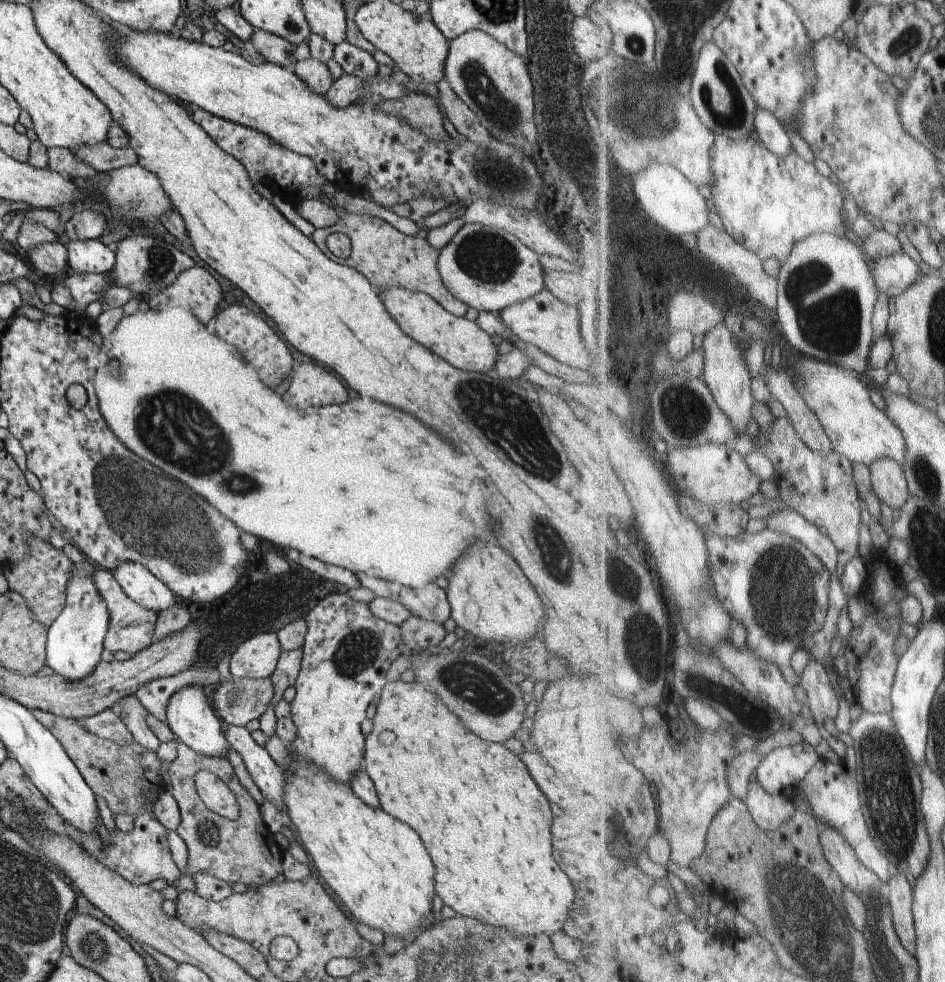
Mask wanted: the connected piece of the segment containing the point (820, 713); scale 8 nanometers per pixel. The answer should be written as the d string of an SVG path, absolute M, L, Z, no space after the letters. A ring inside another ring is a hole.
M809 652L810 663L802 674L801 685L807 691L808 705L814 719L825 727L832 728L834 718L840 714L840 696L832 684L826 664L822 664L812 652Z

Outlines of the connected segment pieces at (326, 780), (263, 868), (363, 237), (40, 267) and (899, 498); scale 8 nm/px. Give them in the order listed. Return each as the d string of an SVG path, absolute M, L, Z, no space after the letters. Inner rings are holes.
M292 754L288 756L288 767L290 769L283 776L285 811L296 826L302 848L310 856L312 866L316 868L322 882L336 894L344 910L350 912L350 916L356 918L356 921L382 930L385 937L396 935L412 942L415 936L416 940L418 930L422 928L426 916L432 912L432 898L435 894L435 870L422 840L416 836L416 832L412 832L412 828L406 828L406 824L392 820L392 816L386 816L380 808L368 808L358 798L358 794L352 792L352 786L336 782L326 770L318 768L316 764Z
M178 741L178 756L170 764L169 792L174 796L180 810L180 826L176 832L182 836L188 848L188 866L185 874L198 874L208 872L225 883L236 884L242 882L248 886L268 884L281 874L282 849L276 844L272 833L264 824L260 815L260 808L246 788L240 784L232 764L226 756L212 758L202 756L188 748L187 744ZM208 770L222 778L228 788L234 792L240 816L236 820L224 818L206 808L200 800L195 786L197 772Z
M340 212L340 220L336 224L315 229L311 239L328 258L339 260L344 266L358 270L377 291L400 287L412 292L426 293L451 315L464 317L468 312L469 306L456 300L444 286L438 272L441 251L433 248L426 239L406 236L380 218L347 212ZM333 232L342 232L350 238L351 257L339 260L326 247L326 238Z
M59 240L40 244L26 250L26 253L43 280L57 278L68 272L67 248Z
M880 458L871 465L874 490L895 511L899 511L911 499L913 492L904 464L896 458Z

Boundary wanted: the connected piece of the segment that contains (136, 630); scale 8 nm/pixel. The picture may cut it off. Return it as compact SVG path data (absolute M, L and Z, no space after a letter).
M96 567L94 574L92 574L92 580L94 580L94 586L96 586L98 594L106 602L108 614L110 614L108 632L103 642L104 648L112 653L122 650L122 652L128 652L129 654L136 654L148 648L154 642L156 619L159 614L148 610L148 608L142 608L140 604L136 604L134 600L130 599L130 596L126 596L124 590L114 578L112 571Z

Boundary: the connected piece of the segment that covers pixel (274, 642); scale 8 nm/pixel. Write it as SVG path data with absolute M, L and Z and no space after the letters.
M264 632L244 641L230 658L230 672L236 678L270 678L281 653L276 632Z

